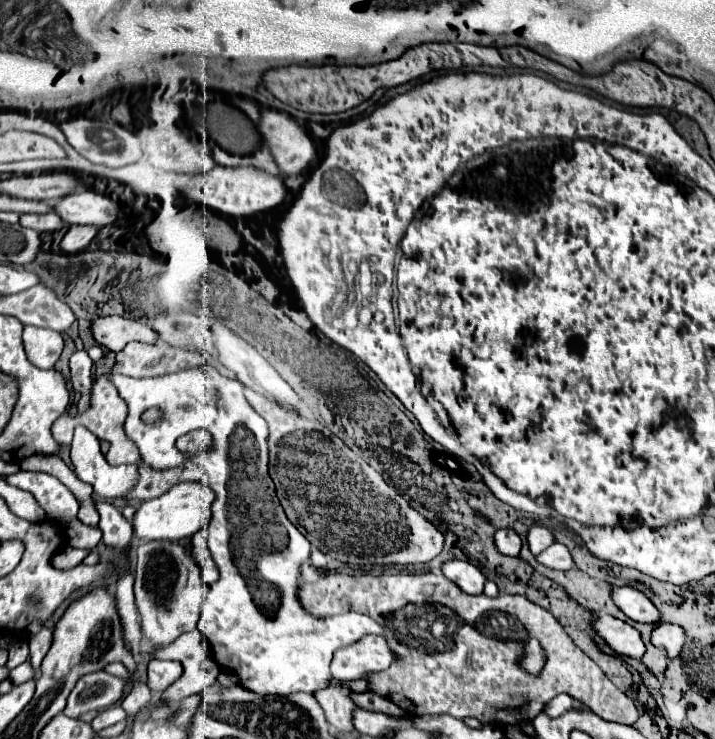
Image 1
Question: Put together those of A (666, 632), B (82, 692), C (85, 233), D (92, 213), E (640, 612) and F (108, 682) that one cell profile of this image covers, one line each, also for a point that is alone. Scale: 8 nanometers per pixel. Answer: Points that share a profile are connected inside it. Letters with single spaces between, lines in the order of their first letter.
A
B F
C
D
E

